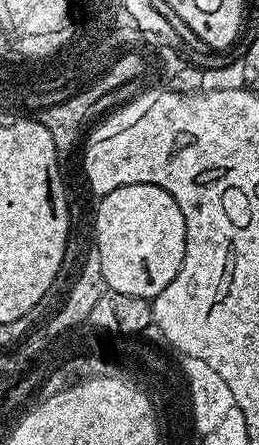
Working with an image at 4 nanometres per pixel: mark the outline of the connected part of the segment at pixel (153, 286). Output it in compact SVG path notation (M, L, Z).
M133 184L132 186L117 187L113 192L102 195L98 202L99 207L95 210L95 242L93 242L93 246L94 249L101 252L101 272L105 272L105 284L108 291L125 293L127 296L143 297L150 300L155 299L177 276L177 272L181 268L181 260L185 256L185 216L181 212L177 200L173 200L173 196L169 192L165 192L154 184Z

